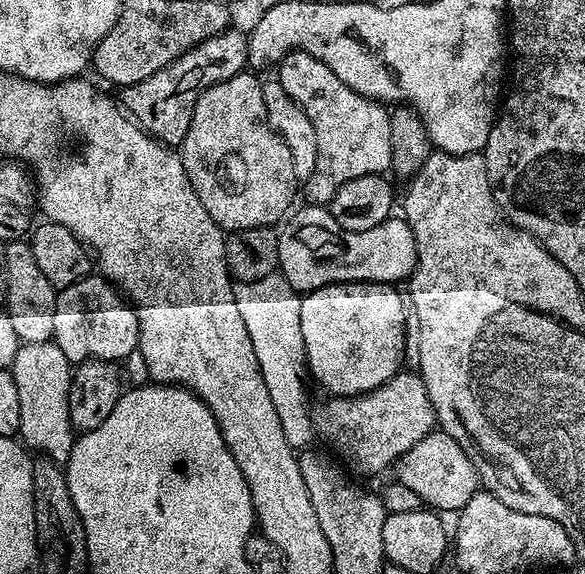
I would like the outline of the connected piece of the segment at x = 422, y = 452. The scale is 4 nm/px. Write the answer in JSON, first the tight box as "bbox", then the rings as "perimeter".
{"bbox":[393,429,481,512],"perimeter":[[[441,429],[430,431],[413,449],[409,449],[393,464],[394,478],[401,484],[417,493],[420,504],[434,509],[436,512],[462,511],[463,507],[480,490],[481,480],[473,461]]]}

